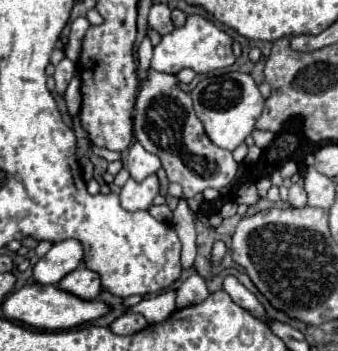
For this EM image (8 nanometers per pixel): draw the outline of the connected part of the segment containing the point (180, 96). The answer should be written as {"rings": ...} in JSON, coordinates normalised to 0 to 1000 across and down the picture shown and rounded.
{"rings":[[[459,199],[435,205],[423,256],[411,262],[399,296],[393,370],[405,405],[476,456],[494,513],[536,524],[547,564],[571,564],[607,536],[654,541],[683,524],[701,496],[701,462],[689,456],[683,433],[642,422],[612,393],[595,342],[571,319],[565,274],[524,245],[524,222],[512,211]]]}

